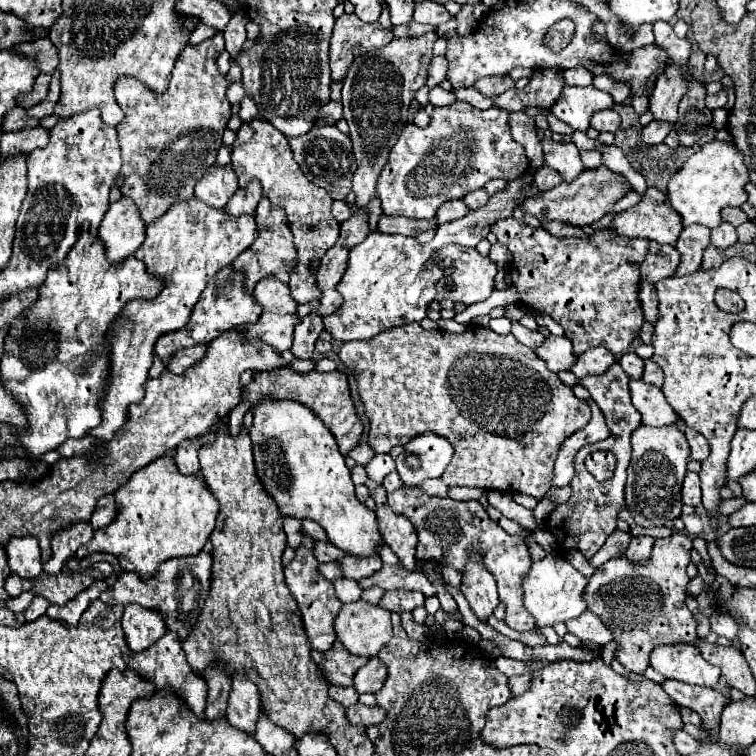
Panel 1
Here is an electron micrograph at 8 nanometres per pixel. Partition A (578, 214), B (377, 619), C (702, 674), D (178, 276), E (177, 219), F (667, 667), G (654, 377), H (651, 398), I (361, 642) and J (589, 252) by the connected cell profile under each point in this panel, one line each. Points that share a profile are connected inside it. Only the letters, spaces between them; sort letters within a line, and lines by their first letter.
A
B I
C F
D E
G
H
J

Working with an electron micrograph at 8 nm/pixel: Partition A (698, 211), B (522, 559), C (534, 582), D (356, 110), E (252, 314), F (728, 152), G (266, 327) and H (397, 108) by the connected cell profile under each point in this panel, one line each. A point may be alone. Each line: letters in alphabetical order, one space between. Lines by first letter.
A F
B
C
D H
E
G

